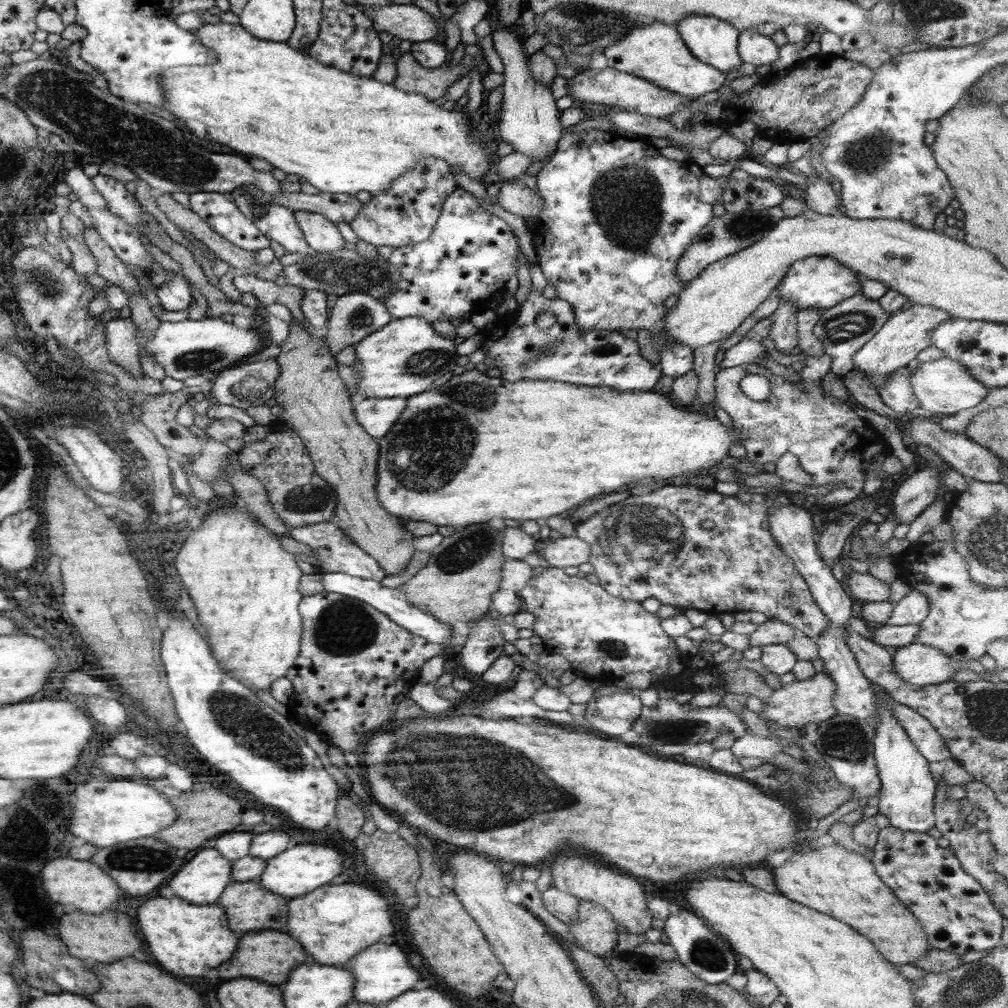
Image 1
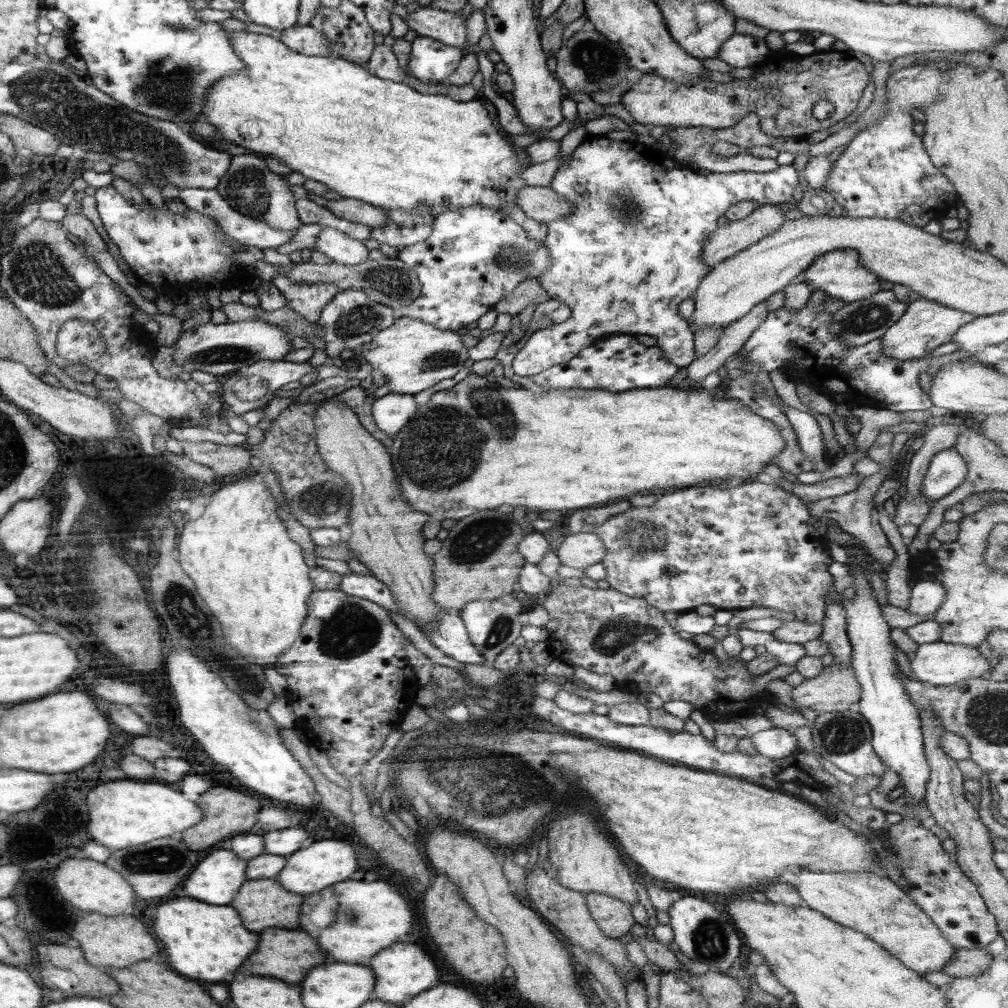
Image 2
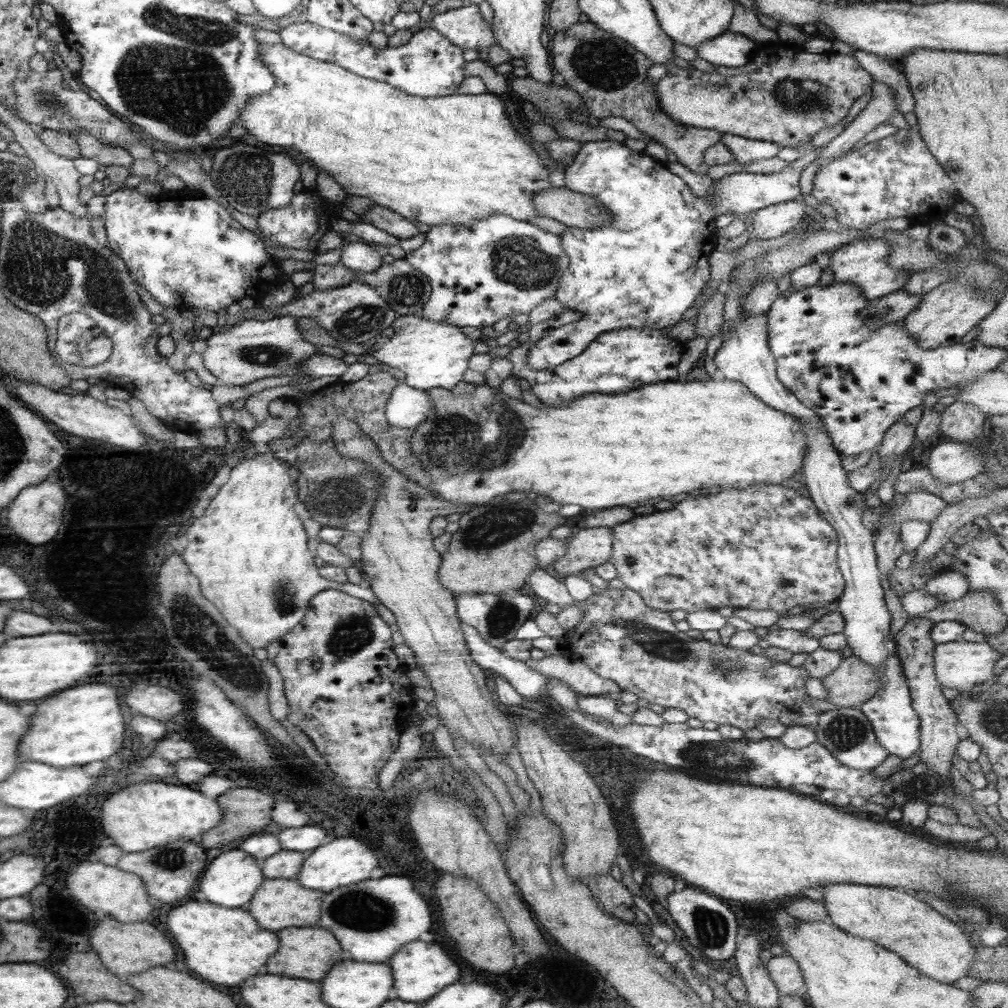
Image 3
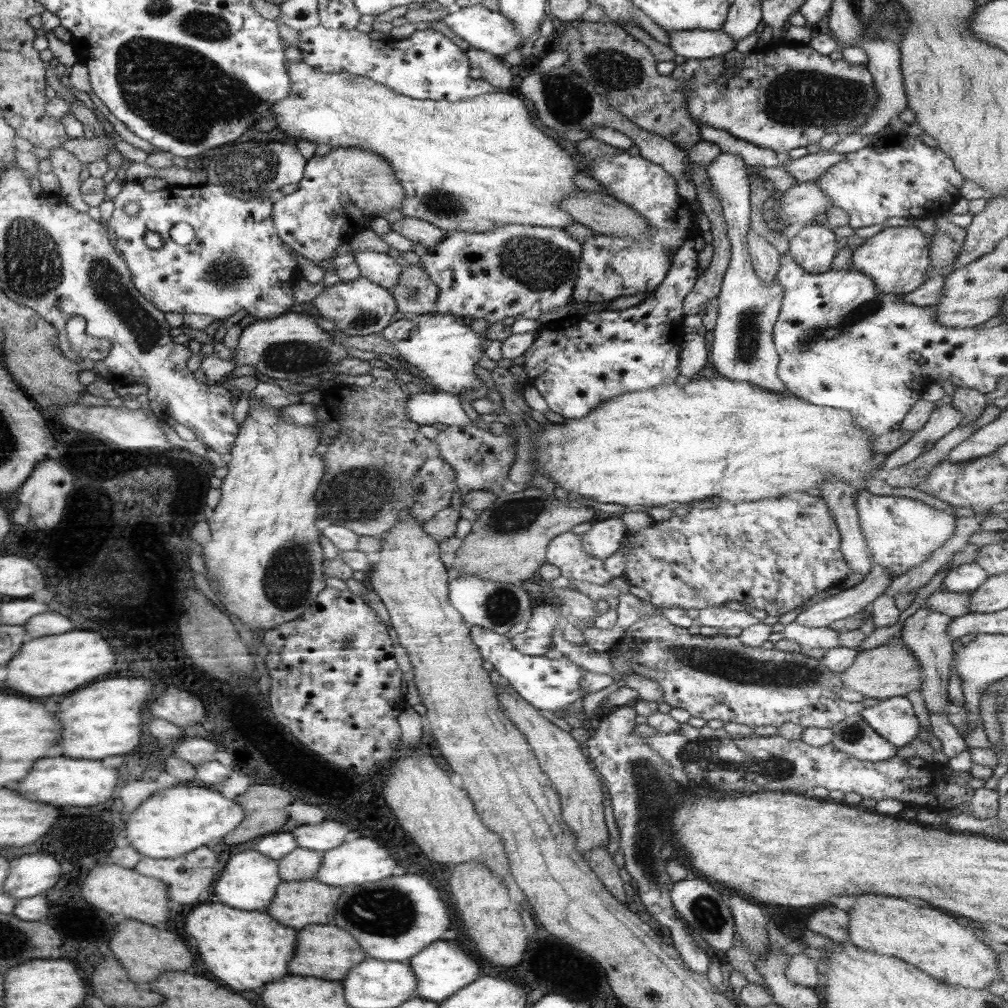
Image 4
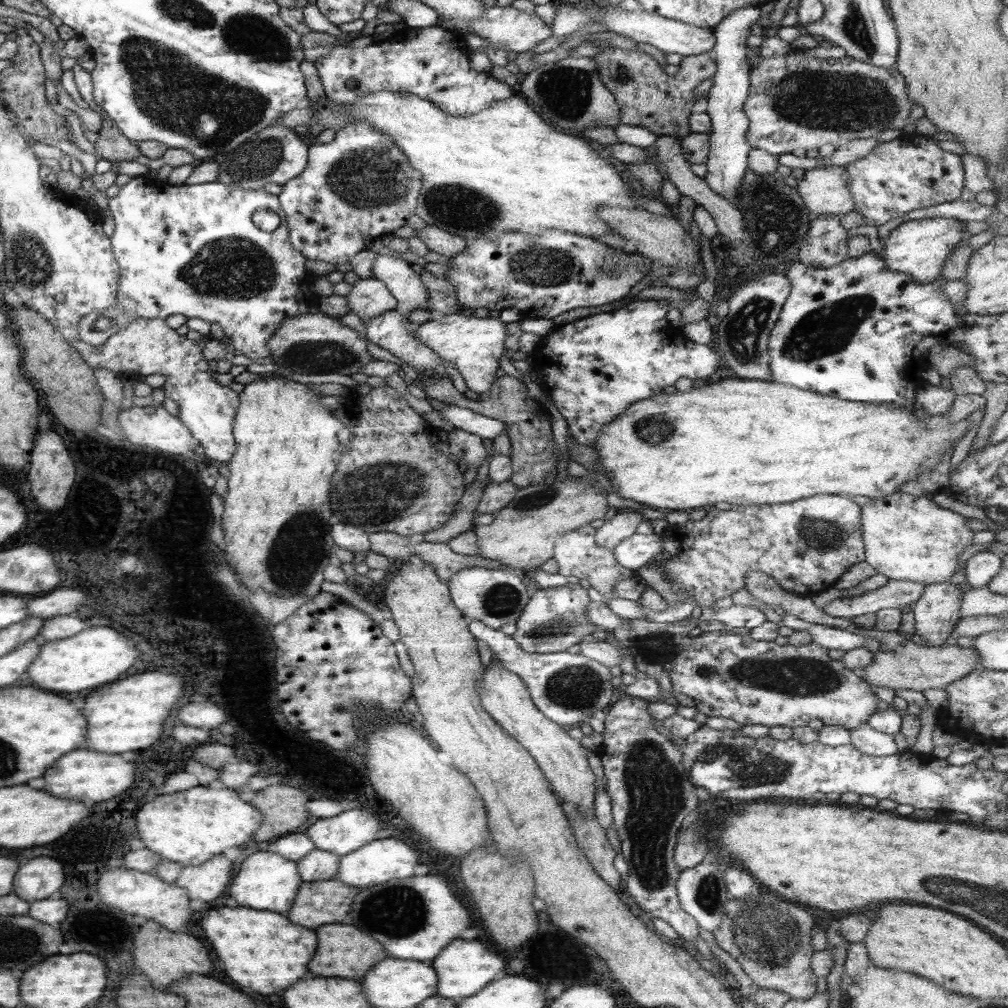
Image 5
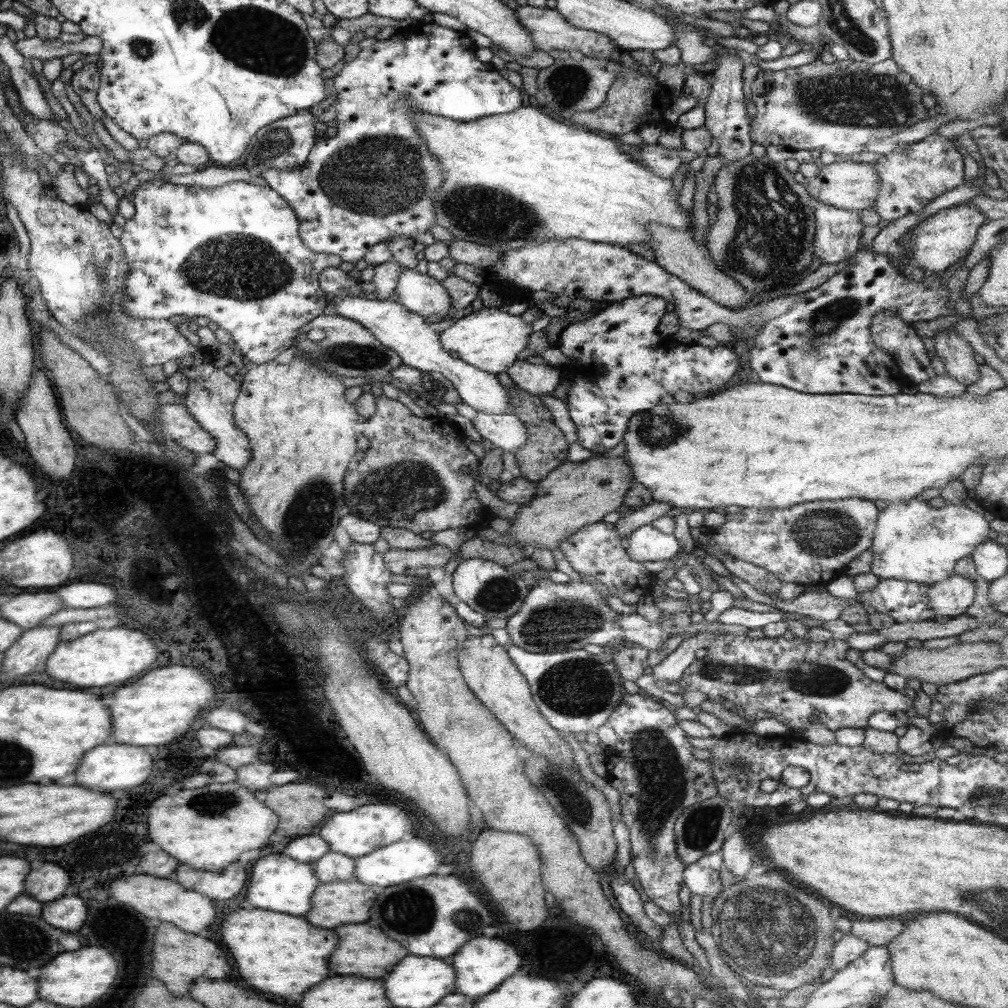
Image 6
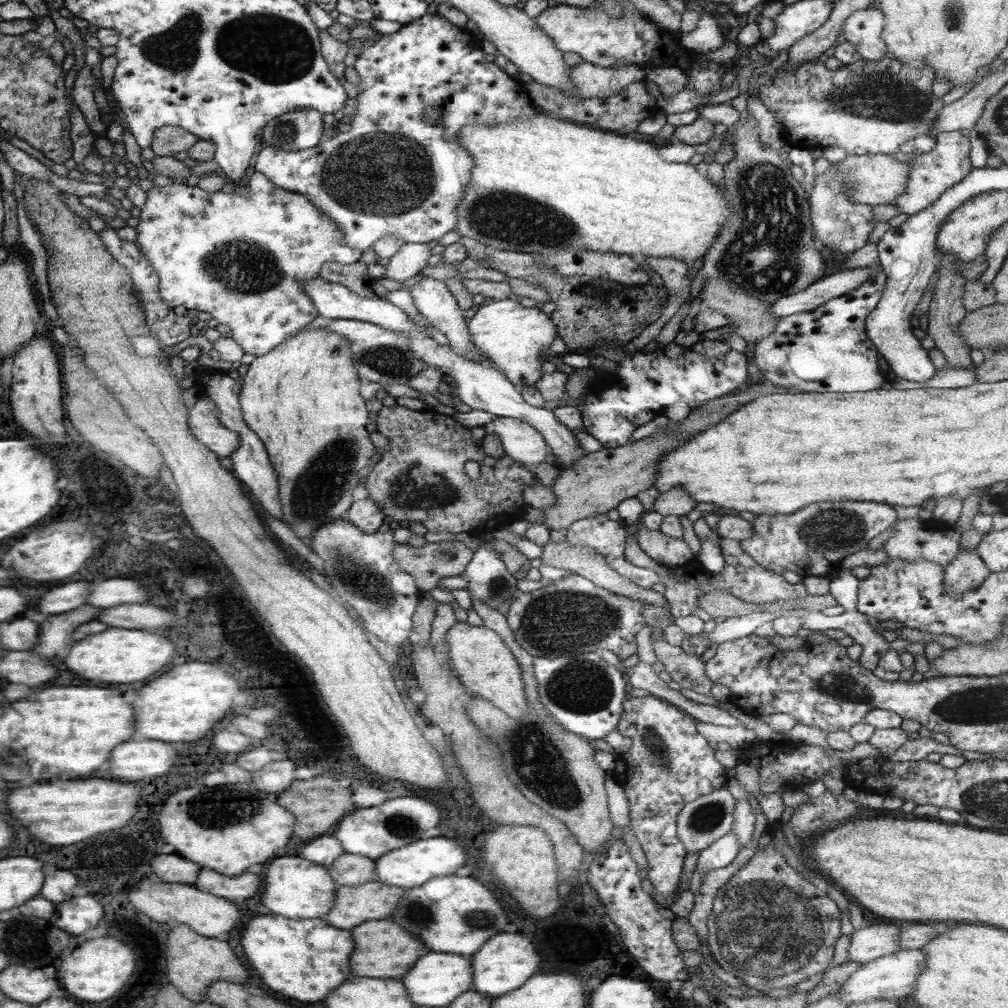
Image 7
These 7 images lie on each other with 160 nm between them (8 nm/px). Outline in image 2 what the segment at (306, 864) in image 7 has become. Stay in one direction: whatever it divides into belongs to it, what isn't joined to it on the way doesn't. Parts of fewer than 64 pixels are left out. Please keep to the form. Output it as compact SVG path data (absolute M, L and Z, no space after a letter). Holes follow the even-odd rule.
M217 849L199 862L182 886L190 898L216 906L232 904L240 886L249 880L248 861L235 852Z

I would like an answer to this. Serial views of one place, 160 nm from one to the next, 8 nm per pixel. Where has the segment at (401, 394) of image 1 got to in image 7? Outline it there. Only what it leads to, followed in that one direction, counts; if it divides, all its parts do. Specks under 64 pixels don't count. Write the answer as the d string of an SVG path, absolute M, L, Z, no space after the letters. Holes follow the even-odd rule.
M498 300L487 306L476 307L475 316L467 320L470 340L474 348L493 362L494 368L506 375L517 387L534 385L541 377L540 366L547 360L542 358L542 351L550 353L550 346L556 336L557 326L552 316L544 314L540 305L526 308L516 300Z

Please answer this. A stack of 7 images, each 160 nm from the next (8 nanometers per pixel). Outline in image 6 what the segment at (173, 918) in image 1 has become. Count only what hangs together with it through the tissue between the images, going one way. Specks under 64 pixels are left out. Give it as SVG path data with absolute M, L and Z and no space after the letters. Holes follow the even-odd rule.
M236 910L224 918L220 926L220 934L244 982L248 982L250 986L262 992L272 992L278 996L292 996L292 994L306 994L312 986L332 976L332 972L328 970L328 958L332 950L338 946L338 936L332 930L324 930L312 924L306 918L298 918L290 914L276 914L272 910Z

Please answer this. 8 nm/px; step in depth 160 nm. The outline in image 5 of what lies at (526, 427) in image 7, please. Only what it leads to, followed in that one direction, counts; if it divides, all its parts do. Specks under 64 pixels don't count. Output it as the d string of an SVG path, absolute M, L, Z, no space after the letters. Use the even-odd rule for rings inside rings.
M453 404L447 405L448 409L446 411L438 412L448 424L451 422L455 429L465 430L480 438L492 440L502 433L507 433L506 424L500 422L500 420L482 416L472 412L472 410L460 408L460 406L454 406Z

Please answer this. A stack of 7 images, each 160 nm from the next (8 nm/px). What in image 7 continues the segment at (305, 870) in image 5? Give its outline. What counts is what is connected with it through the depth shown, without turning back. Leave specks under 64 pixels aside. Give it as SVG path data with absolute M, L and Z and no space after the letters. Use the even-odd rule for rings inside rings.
M344 853L328 866L329 873L338 885L358 886L377 880L375 859L359 854Z

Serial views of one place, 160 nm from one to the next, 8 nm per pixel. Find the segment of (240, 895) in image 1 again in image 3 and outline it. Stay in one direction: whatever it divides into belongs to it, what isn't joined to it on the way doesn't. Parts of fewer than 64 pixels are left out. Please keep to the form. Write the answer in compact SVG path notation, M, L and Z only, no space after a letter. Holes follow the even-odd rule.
M266 879L258 890L258 898L250 902L250 912L258 922L262 922L262 926L266 926L266 930L282 930L290 926L316 927L324 895L323 890L302 886L296 879Z

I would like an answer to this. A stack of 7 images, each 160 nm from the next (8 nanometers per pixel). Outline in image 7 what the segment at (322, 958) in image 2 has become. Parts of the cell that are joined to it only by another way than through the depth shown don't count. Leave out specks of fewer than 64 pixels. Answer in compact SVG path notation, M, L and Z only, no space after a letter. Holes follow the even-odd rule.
M376 920L376 922L366 921L356 928L350 930L356 942L356 950L352 954L352 974L356 976L368 976L368 978L400 978L406 974L414 962L422 956L428 954L426 946L418 942L414 936L410 938L408 930L400 928L392 920Z

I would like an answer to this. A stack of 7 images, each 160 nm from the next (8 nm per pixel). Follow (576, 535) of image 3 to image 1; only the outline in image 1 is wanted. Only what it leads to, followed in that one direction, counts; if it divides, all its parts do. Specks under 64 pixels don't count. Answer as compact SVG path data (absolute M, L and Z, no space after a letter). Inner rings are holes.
M571 534L569 537L558 537L550 543L542 542L538 554L550 565L565 569L568 566L580 566L580 564L588 563L590 550L591 546L588 542Z

